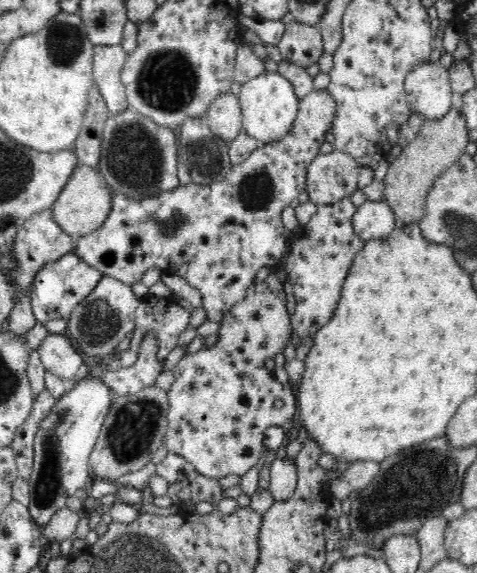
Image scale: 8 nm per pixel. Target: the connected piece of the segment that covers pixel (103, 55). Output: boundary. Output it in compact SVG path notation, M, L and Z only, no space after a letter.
M94 45L93 77L110 115L129 108L120 73L127 54L120 45Z

